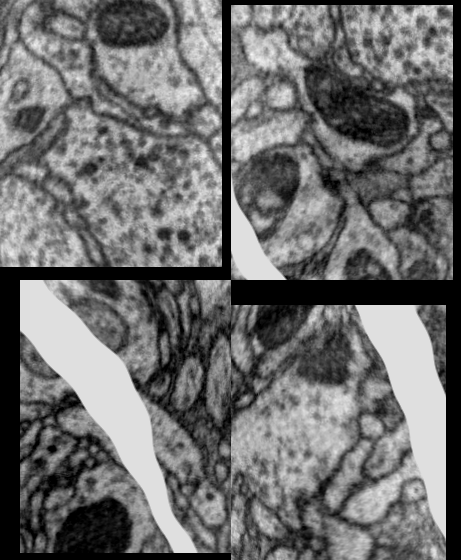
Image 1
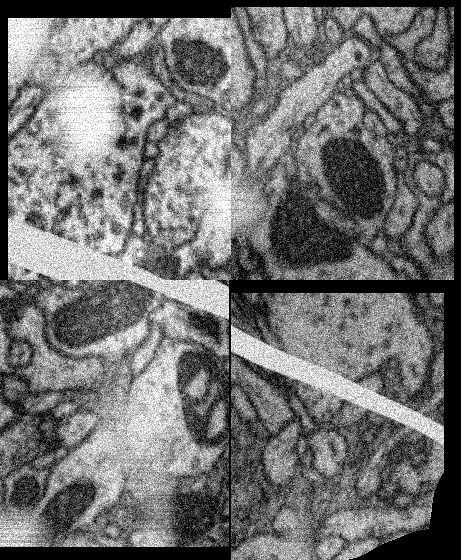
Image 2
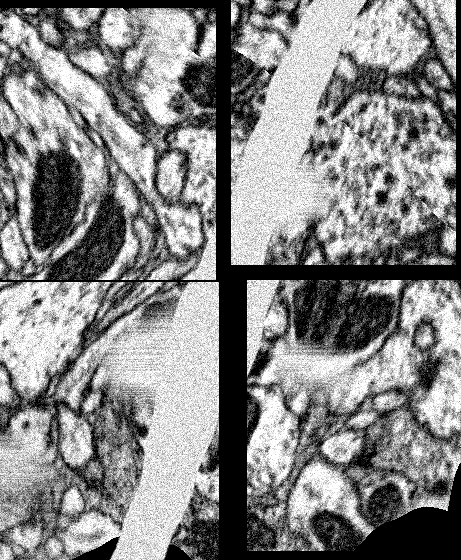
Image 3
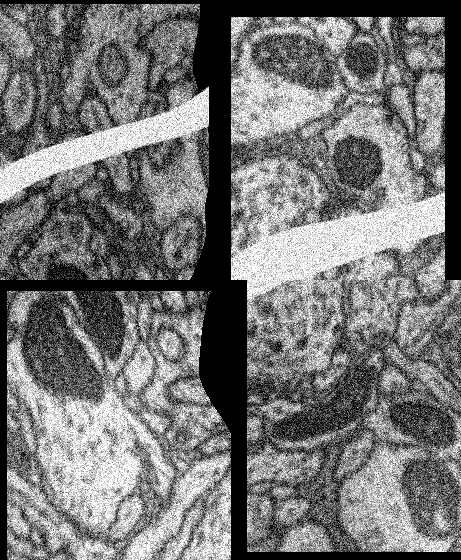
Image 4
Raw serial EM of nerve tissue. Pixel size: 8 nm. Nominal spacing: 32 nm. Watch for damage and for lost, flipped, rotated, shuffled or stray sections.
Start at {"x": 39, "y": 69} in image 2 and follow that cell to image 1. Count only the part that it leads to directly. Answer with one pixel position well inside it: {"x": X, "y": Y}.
{"x": 205, "y": 121}

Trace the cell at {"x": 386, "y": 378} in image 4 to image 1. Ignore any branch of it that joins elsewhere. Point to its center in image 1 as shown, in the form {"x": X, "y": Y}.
{"x": 282, "y": 95}

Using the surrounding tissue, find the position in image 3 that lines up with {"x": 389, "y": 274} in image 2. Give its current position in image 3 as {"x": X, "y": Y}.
{"x": 17, "y": 287}

